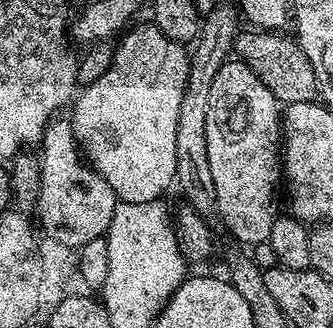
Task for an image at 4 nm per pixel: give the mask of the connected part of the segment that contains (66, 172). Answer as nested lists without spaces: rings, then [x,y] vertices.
[[[62,117],[49,120],[38,145],[41,180],[34,214],[38,216],[36,220],[44,236],[77,249],[86,242],[101,239],[107,233],[120,200],[116,197],[117,189],[83,161],[71,121]]]

